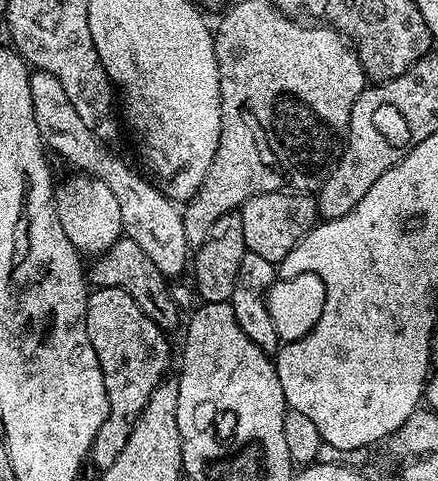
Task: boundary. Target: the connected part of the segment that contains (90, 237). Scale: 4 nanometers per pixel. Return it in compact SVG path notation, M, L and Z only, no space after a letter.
M84 173L73 175L63 182L60 180L54 188L60 227L80 254L97 257L122 236L119 201L116 200L115 193L103 184L103 181Z

